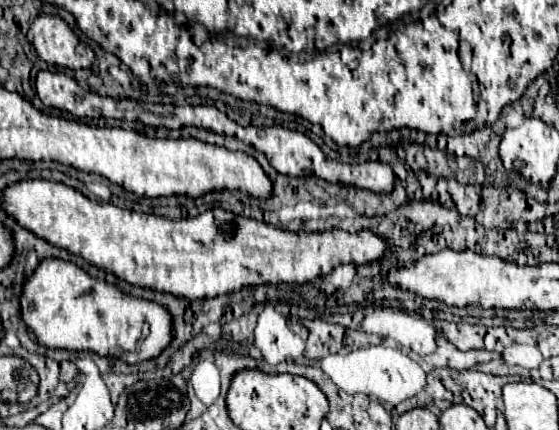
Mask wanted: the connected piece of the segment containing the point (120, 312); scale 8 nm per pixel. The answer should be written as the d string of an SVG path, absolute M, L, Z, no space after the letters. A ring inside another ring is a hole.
M44 259L34 275L26 281L22 291L22 319L28 329L32 329L40 343L54 349L68 349L68 351L92 351L100 357L122 359L126 363L138 363L158 357L170 343L172 343L172 315L166 307L124 295L118 287L96 279L82 271L76 263L64 259ZM144 321L150 323L150 333L144 337L142 327Z

